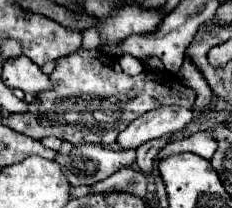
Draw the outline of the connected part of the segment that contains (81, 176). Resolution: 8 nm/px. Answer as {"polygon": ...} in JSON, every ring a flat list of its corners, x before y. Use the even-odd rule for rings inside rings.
{"polygon":[[81,144,69,156,57,156,55,160,71,186,81,186,101,182,119,168,131,166,135,162,135,150,109,150,99,144]]}

